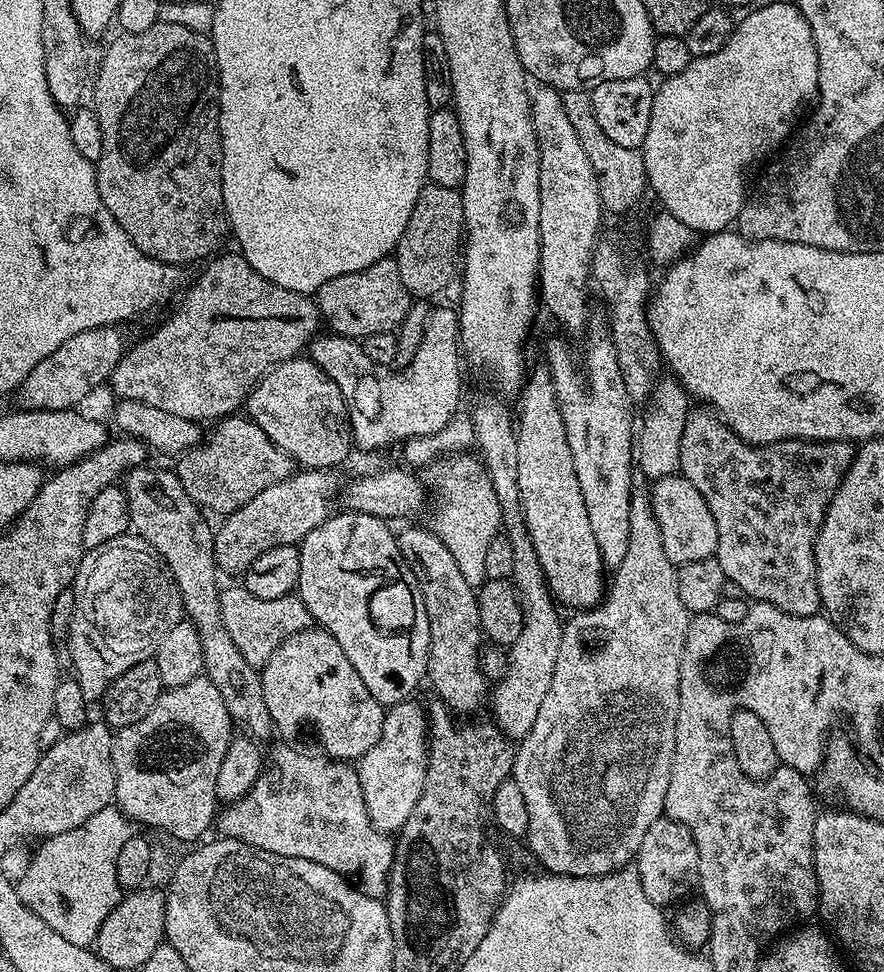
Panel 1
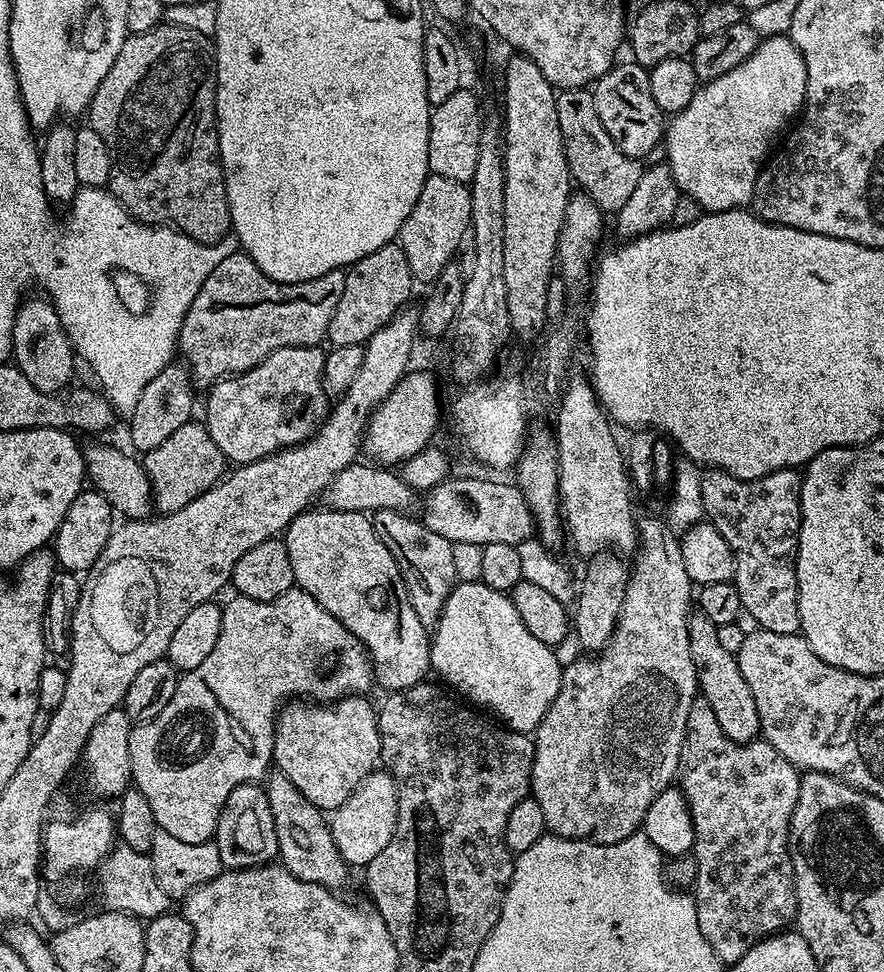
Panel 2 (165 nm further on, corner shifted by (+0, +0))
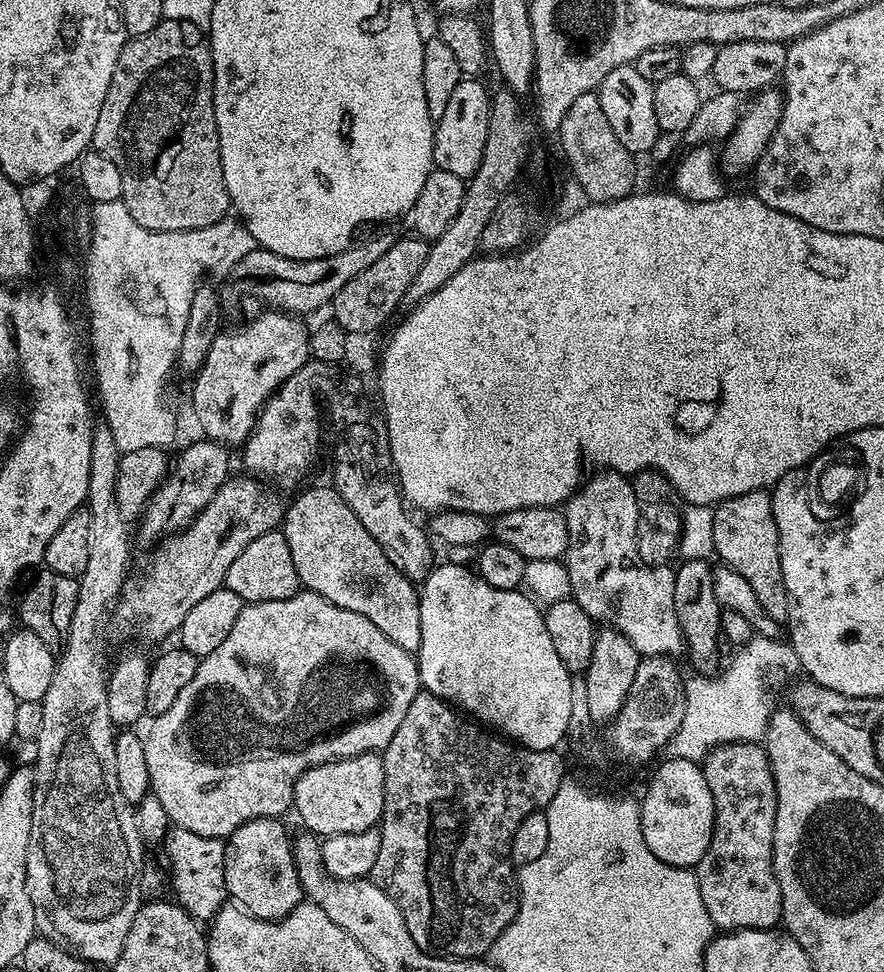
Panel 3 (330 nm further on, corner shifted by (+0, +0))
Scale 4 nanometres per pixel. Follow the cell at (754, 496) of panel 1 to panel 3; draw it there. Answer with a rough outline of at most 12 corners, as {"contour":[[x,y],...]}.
{"contour":[[767,491],[715,505],[715,555],[788,623]]}

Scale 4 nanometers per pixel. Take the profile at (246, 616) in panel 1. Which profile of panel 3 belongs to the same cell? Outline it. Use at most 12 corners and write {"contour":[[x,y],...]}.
{"contour":[[307,590],[245,603],[144,745],[173,825],[283,817],[394,738],[413,653]]}

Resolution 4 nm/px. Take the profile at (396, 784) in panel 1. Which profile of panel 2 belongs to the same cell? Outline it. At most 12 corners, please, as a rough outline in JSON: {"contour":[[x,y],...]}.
{"contour":[[373,770],[331,813],[338,854],[366,866],[396,829],[392,773]]}

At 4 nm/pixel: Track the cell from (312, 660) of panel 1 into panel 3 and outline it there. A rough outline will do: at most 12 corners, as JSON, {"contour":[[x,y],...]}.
{"contour":[[383,755],[306,770],[292,802],[317,838],[375,829]]}

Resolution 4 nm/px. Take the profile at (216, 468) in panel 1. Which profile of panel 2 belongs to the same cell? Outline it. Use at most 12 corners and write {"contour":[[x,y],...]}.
{"contour":[[200,422],[143,453],[160,514],[206,494],[226,472]]}

